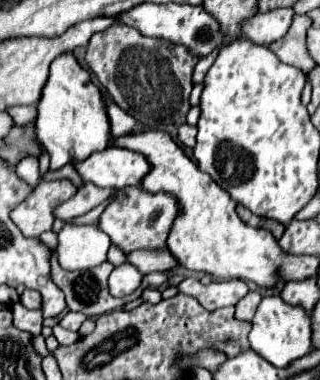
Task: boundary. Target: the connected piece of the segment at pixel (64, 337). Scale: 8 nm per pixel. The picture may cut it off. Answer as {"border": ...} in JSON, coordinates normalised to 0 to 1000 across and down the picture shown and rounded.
{"border":[[[172,855],[172,861],[166,861],[166,882],[172,882],[172,892],[184,897],[184,908],[222,908],[222,903],[234,903],[234,897],[247,892],[247,882],[241,882],[241,876],[203,871],[203,866],[191,866],[184,855]]]}

